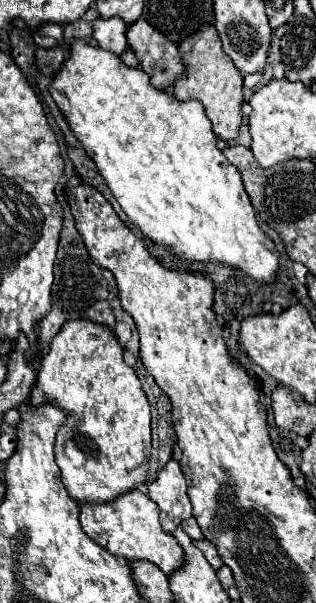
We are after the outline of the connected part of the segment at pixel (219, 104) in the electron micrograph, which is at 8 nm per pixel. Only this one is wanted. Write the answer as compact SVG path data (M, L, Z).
M212 25L200 27L198 33L184 39L180 45L180 57L186 65L186 73L174 85L174 97L178 101L196 99L204 105L208 119L214 125L214 133L222 141L234 141L242 125L242 103L244 103L244 77L224 53L220 37Z

